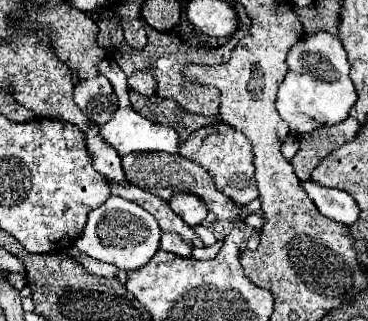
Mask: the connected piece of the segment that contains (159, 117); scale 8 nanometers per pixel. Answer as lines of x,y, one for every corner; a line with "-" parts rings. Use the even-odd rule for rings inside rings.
131,90
129,98
133,110
141,116
149,118
151,122
175,128
181,136
181,142
185,142
189,134
199,130
201,126
209,126
221,120
219,114
217,118
203,118
203,114
187,114
181,106
177,106
177,102
171,102
169,98
161,98
157,94
153,94
151,98
143,98
143,94
135,94
135,90

